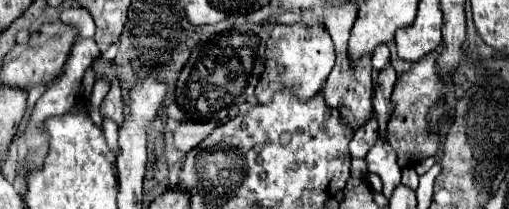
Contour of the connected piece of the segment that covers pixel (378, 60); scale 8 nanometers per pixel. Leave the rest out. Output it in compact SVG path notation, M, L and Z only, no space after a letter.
M379 47L375 53L373 53L373 57L371 57L371 61L373 61L373 67L377 69L377 71L381 71L381 69L385 69L389 63L391 63L391 55L389 55L389 49L387 47Z

